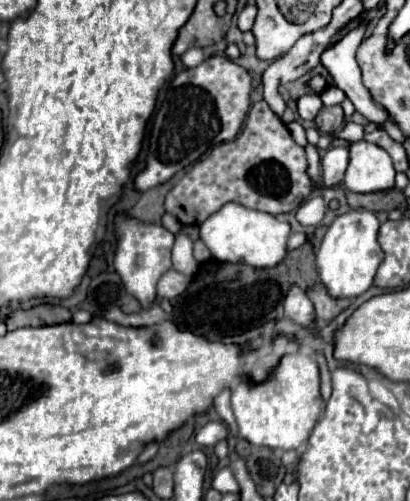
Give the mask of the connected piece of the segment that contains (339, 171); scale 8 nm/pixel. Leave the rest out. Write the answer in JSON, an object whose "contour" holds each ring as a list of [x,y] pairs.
{"contour":[[[347,146],[329,148],[325,152],[325,156],[321,158],[321,166],[323,166],[323,182],[327,188],[343,182],[347,164],[349,164],[349,148]]]}

